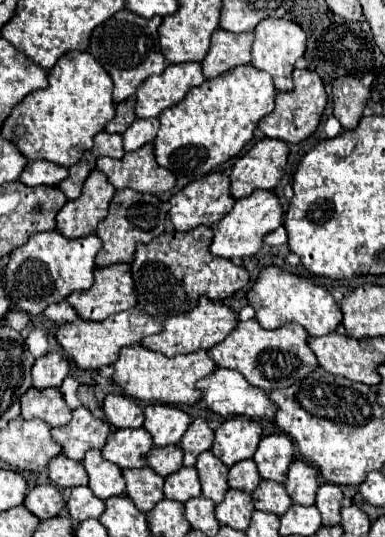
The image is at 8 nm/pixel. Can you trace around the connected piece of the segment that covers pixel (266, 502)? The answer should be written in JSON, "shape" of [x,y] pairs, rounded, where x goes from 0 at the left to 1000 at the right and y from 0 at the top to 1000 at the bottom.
{"shape":[[[678,896],[673,907],[657,914],[657,937],[673,952],[735,959],[756,944],[756,926],[730,899]]]}

